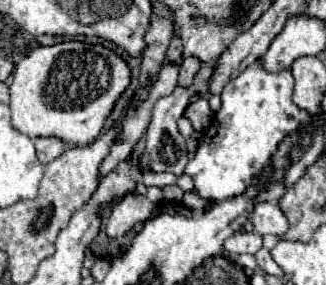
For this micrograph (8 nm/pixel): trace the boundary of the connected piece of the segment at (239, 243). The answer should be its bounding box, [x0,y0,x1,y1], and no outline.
[224,231,262,255]

